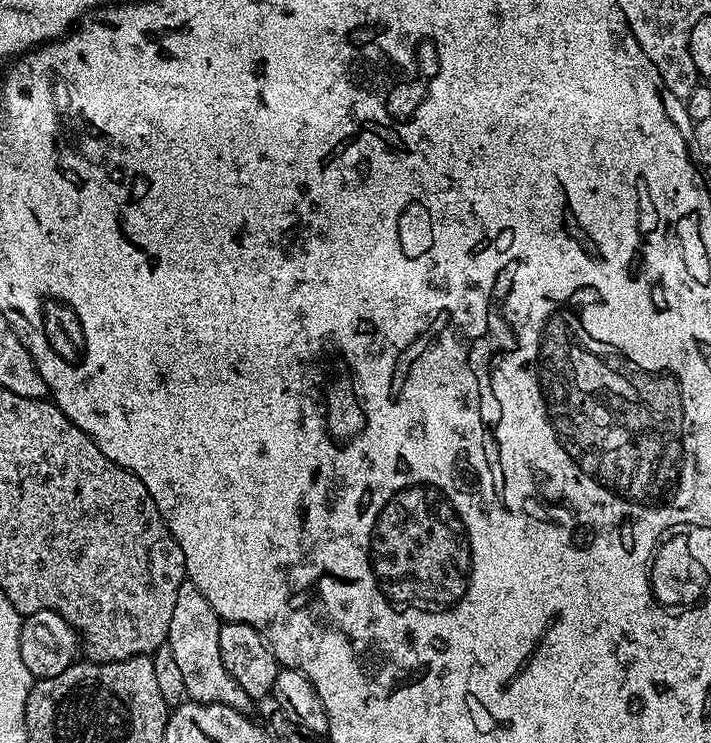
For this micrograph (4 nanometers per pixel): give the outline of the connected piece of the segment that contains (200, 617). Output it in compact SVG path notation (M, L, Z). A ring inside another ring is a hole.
M190 582L178 586L178 602L174 606L174 618L170 618L170 630L166 643L174 652L180 673L185 682L185 694L189 701L198 704L221 704L248 714L253 710L254 698L230 678L222 662L222 650L218 646L221 619L202 598L202 590Z

